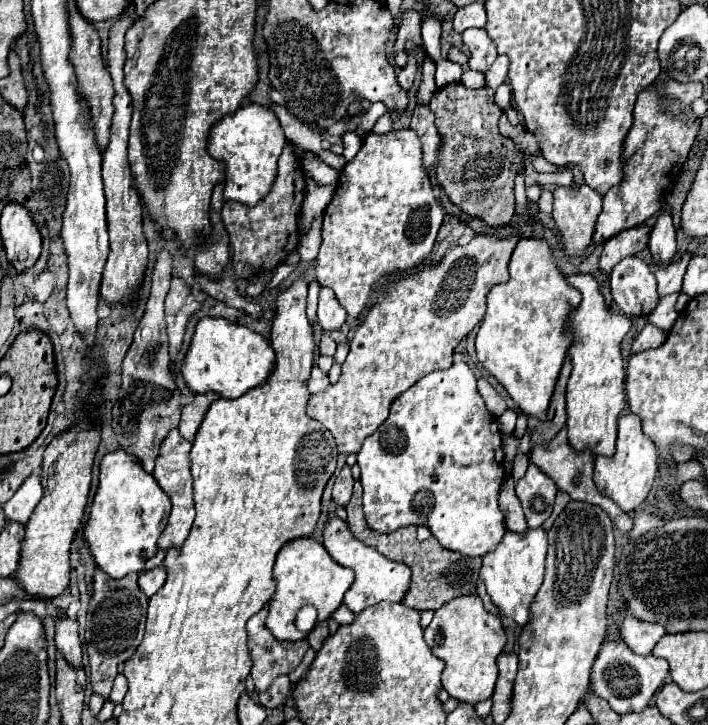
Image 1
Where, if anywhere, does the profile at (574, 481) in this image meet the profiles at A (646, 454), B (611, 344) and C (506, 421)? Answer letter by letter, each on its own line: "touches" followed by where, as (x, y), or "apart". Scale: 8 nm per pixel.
A: touches (603, 493)
B: touches (573, 447)
C: apart

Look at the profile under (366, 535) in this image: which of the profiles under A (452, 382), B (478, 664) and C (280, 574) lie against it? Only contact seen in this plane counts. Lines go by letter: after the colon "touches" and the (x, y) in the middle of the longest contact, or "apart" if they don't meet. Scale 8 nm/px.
A: touches (366, 520)
B: touches (453, 599)
C: apart

